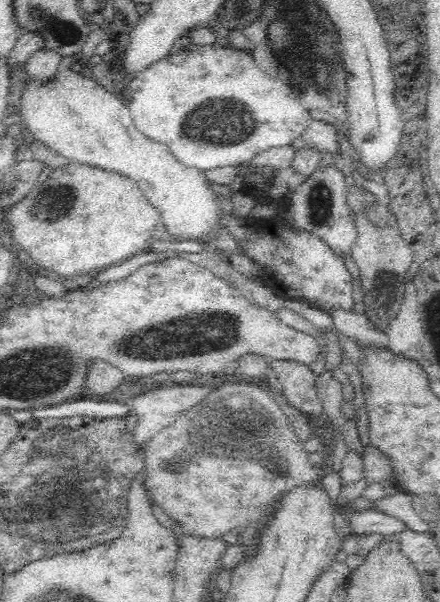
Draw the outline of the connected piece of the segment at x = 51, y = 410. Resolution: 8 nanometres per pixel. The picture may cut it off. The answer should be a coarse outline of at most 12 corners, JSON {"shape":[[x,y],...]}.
{"shape":[[73,398],[31,409],[31,420],[126,417],[125,402]]}

